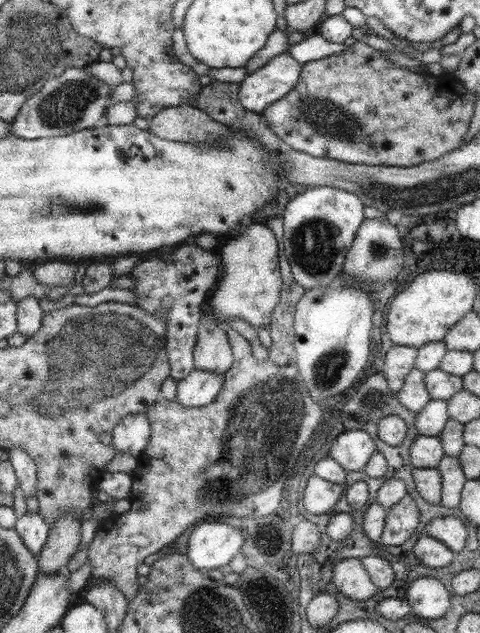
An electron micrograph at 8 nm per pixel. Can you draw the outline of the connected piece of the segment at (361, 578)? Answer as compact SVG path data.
M358 558L336 561L332 568L332 587L352 600L366 600L378 589L370 583L368 573L364 571Z

